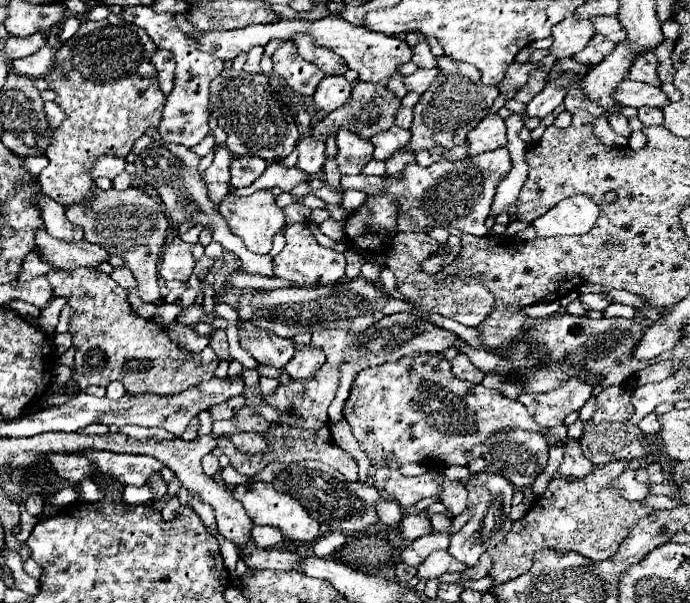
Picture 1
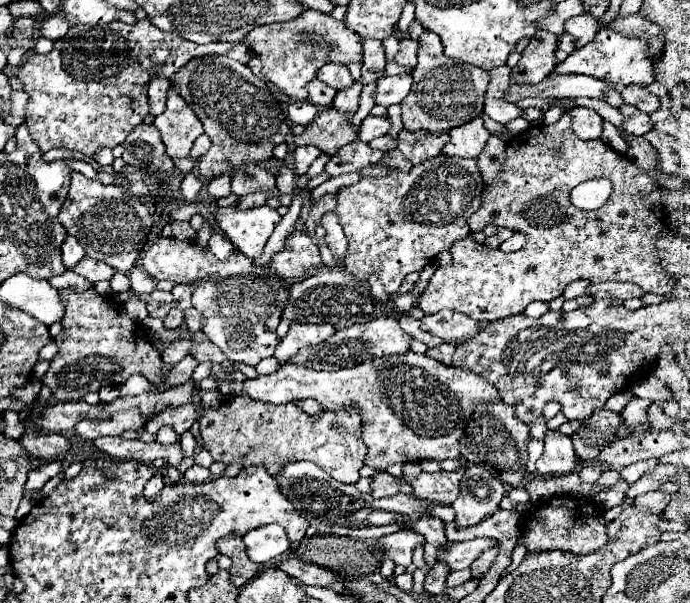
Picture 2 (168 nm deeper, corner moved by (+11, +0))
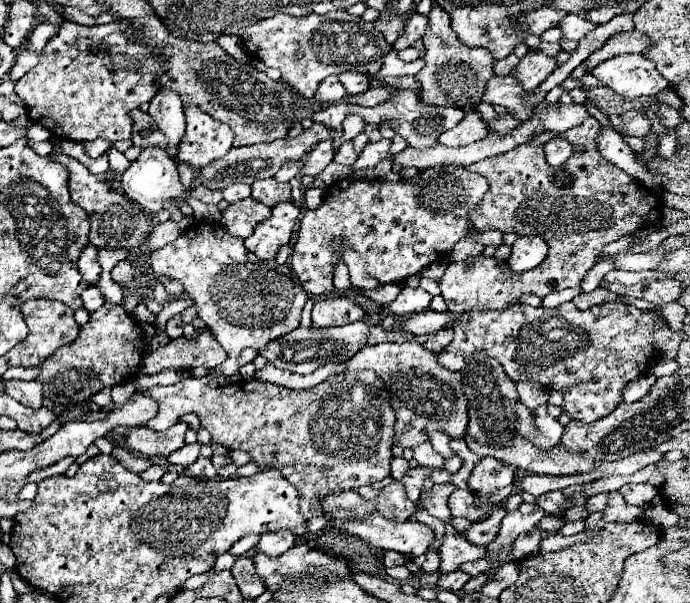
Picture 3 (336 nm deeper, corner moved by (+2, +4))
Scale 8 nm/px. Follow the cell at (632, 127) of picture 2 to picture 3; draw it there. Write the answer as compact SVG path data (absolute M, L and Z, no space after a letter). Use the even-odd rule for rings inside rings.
M628 111L622 115L622 135L630 135L630 137L644 137L650 131L650 121L646 115L638 113L638 111Z

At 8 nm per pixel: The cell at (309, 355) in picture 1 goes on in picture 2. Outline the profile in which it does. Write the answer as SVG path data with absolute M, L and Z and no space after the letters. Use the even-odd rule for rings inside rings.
M291 323L289 333L281 339L281 343L277 345L275 351L275 359L283 365L287 363L301 347L305 345L317 345L323 343L327 337L331 337L335 333L333 325L329 323L321 323L321 325L301 325L301 323Z

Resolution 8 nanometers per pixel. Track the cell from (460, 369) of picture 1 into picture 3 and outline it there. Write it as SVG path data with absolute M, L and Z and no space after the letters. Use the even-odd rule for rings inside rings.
M448 325L448 327L444 327L444 329L440 329L440 331L432 333L432 335L428 335L428 339L426 339L422 345L428 347L428 351L438 353L438 351L442 351L442 347L446 347L446 345L450 343L452 337L454 337L454 335L452 335L452 327Z

